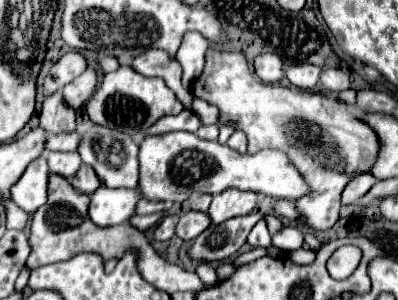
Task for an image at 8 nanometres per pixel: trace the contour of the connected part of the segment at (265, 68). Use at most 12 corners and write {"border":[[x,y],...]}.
{"border":[[266,53],[254,59],[264,83],[278,83],[284,75],[282,59]]}

